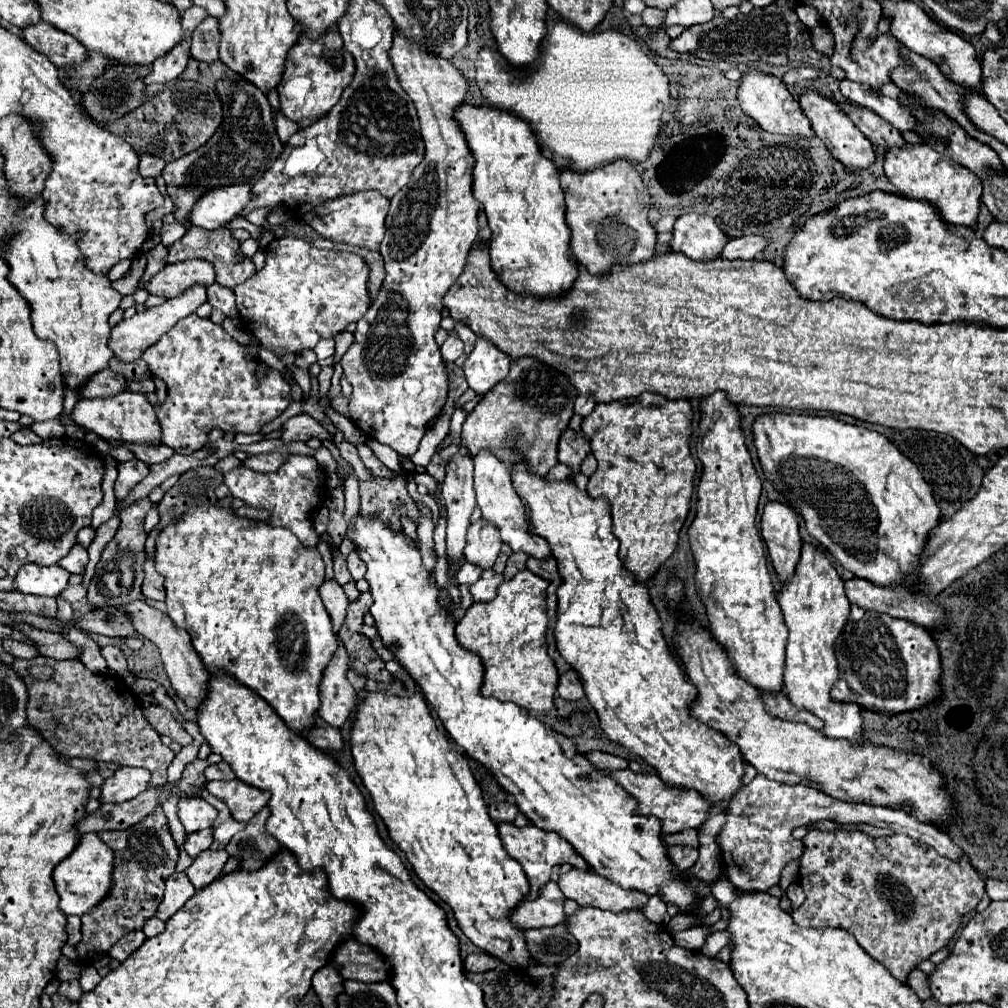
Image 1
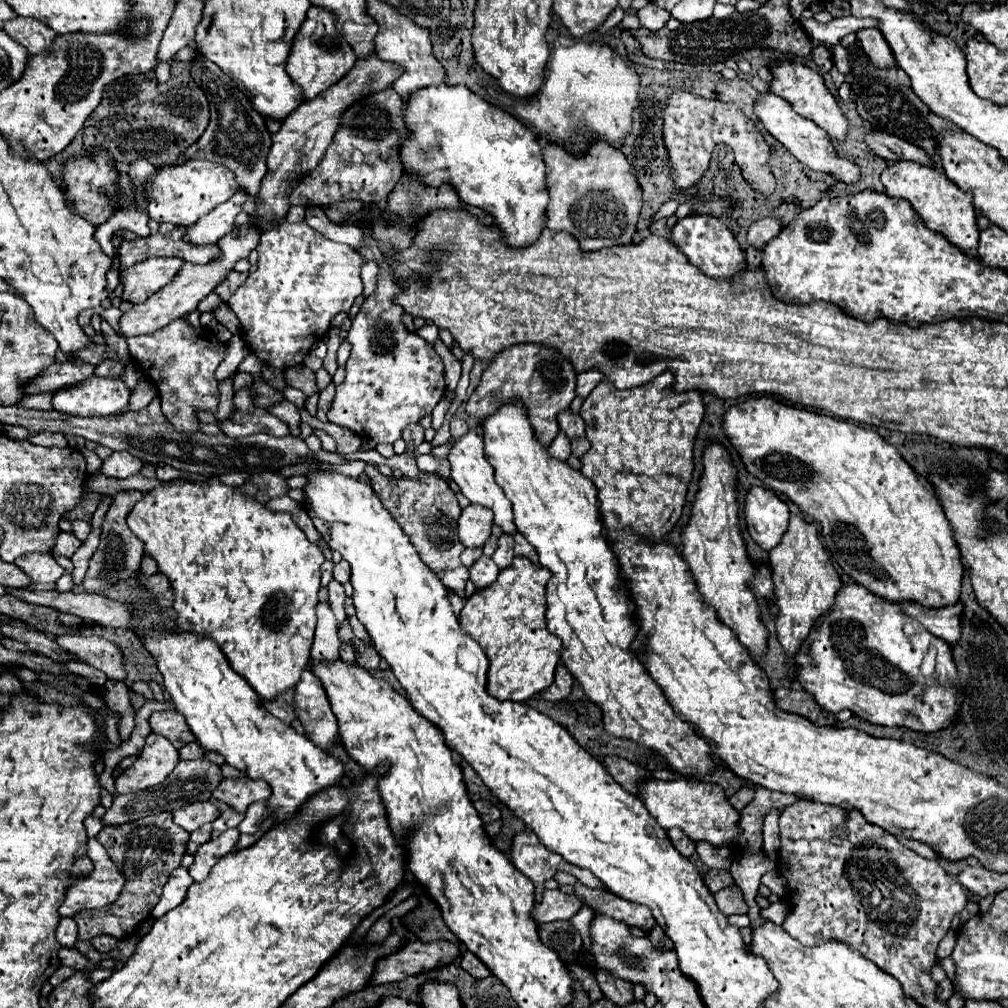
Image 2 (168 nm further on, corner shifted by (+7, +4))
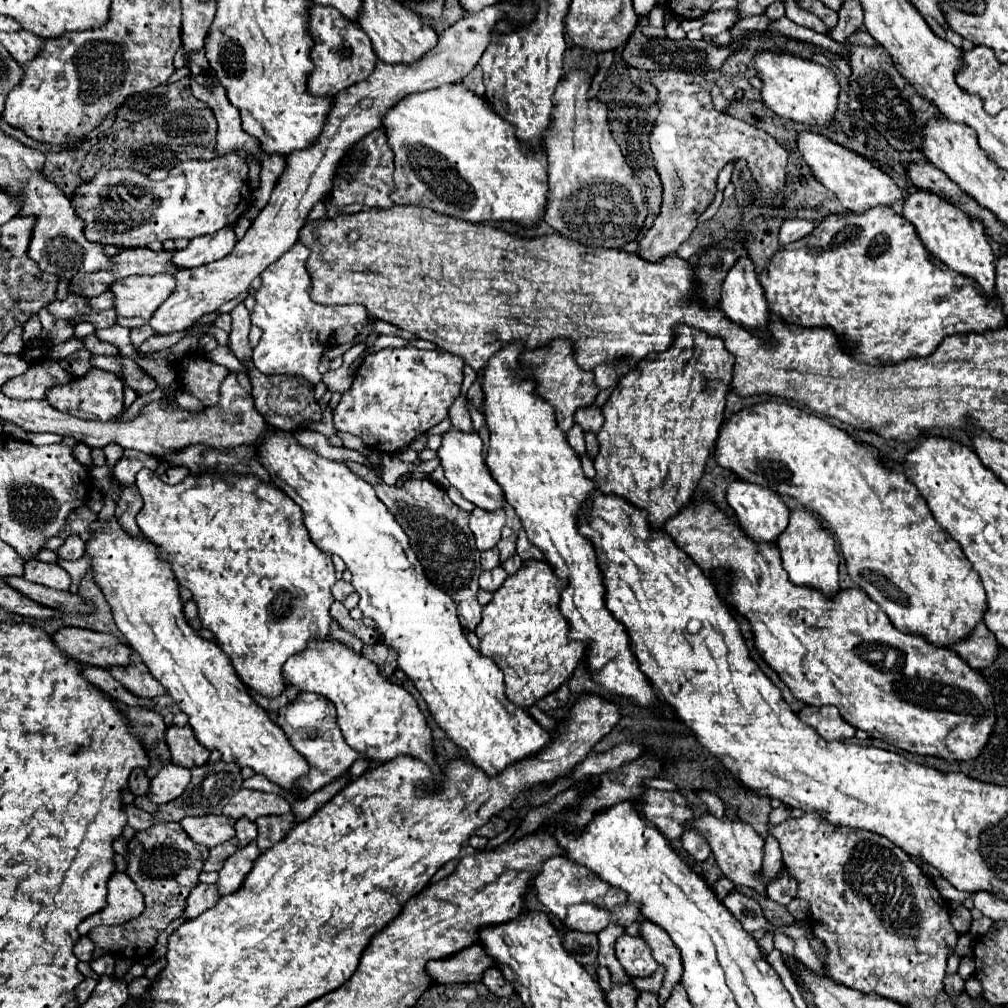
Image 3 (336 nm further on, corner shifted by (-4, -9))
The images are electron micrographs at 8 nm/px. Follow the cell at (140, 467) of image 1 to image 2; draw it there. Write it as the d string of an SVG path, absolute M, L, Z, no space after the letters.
M114 451L102 463L102 473L118 477L118 479L124 479L126 475L136 475L136 473L140 473L140 469L142 469L142 461L124 451Z

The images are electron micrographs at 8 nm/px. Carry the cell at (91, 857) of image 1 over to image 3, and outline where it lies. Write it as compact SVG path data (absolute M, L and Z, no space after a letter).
M115 872L109 878L109 894L107 894L107 906L91 916L87 916L81 924L79 924L79 934L85 936L89 934L89 930L93 930L95 926L113 926L113 924L125 924L131 918L135 918L137 914L141 914L145 908L143 904L143 894L139 892L139 888L133 884L133 880L123 874L123 872Z

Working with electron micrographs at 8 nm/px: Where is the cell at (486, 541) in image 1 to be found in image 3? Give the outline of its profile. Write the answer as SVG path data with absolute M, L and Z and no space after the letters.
M475 508L471 512L471 520L469 520L469 528L477 538L477 548L479 550L491 550L497 546L499 538L501 538L501 528L505 524L505 512L497 510L497 512L487 512L481 508Z

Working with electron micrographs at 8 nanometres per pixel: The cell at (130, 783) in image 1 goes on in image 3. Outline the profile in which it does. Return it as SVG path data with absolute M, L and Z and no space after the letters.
M173 762L163 764L159 774L151 780L151 786L147 790L147 798L153 804L167 804L183 794L191 780L191 772L183 766L175 766Z

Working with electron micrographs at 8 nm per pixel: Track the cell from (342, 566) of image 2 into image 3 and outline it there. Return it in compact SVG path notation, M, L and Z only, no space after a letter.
M337 580L335 582L335 586L331 588L331 592L333 592L333 596L335 596L335 600L345 600L351 592L353 592L353 586L351 586L351 582L345 582L345 580Z

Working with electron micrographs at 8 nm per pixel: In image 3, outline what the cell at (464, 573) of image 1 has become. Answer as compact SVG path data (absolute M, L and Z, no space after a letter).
M493 548L489 552L481 552L481 568L483 570L491 570L499 564L499 550Z

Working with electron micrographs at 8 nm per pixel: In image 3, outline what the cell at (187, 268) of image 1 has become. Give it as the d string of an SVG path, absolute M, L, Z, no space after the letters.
M171 274L129 276L111 284L115 292L117 324L127 328L143 326L151 320L155 310L171 296L177 280Z

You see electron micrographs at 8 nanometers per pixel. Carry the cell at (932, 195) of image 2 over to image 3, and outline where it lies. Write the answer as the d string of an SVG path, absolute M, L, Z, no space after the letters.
M915 190L913 194L907 194L903 200L903 216L915 226L921 242L925 248L939 258L943 264L947 264L951 270L957 270L973 280L979 282L979 286L985 290L987 296L993 296L995 288L995 254L989 246L989 240L985 236L983 224L969 218L963 210L947 202L945 198L939 198L931 194L929 190Z

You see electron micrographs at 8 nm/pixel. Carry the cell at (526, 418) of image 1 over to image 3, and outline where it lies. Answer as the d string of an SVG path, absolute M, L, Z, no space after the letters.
M555 340L539 350L527 350L521 354L521 366L533 372L535 394L549 402L555 408L557 426L563 432L569 432L573 426L573 416L579 408L587 408L595 402L599 390L593 382L593 372L585 372L573 360L573 350L569 340Z

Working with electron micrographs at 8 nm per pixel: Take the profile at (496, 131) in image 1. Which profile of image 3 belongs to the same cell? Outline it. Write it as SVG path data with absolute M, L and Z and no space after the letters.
M445 84L433 90L409 94L397 102L387 116L383 116L383 126L395 152L395 190L391 194L395 204L425 206L439 214L463 218L473 224L509 220L531 230L543 222L549 190L545 154L539 148L521 142L515 136L515 128L495 114L495 110L475 92L457 84Z

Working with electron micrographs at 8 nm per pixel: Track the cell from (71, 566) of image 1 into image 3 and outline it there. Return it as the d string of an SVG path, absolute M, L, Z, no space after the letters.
M69 536L65 544L57 550L57 556L63 560L77 560L85 552L85 542L79 536Z

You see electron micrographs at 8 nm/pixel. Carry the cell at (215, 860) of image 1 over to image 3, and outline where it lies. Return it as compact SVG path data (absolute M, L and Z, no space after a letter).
M249 842L245 848L239 848L227 862L223 862L223 868L219 870L219 880L217 880L217 890L221 896L233 894L241 884L245 874L251 870L253 860L259 856L259 848L255 842Z

